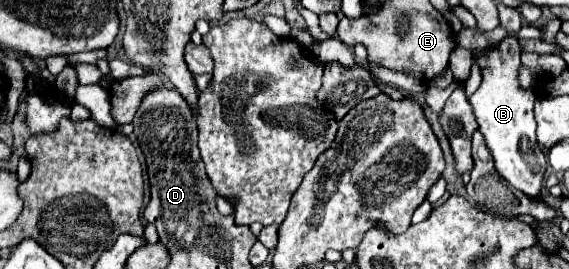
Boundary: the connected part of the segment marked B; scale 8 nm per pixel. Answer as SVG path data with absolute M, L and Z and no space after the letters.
M506 37L498 47L476 53L478 65L482 69L484 81L480 89L468 97L474 107L476 119L480 123L480 131L486 137L486 143L494 155L496 171L500 177L508 181L514 189L522 191L532 199L540 199L544 171L546 171L546 155L542 147L536 143L536 121L534 121L534 91L526 91L518 83L518 67L520 67L520 45L514 37Z

